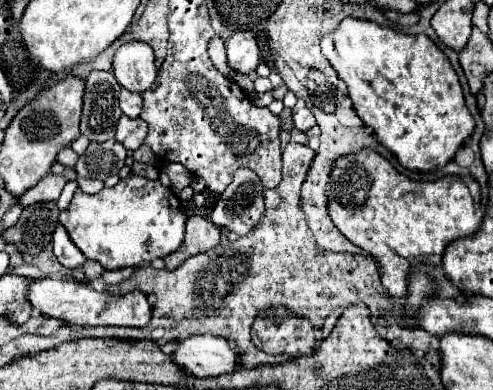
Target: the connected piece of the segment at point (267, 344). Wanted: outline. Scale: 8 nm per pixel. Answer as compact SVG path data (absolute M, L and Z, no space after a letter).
M282 305L266 307L256 315L252 323L252 343L260 351L286 353L290 357L312 353L316 347L310 321Z

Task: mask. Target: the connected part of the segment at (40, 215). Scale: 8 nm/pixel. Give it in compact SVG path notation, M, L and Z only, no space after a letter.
M54 201L34 203L26 207L18 223L4 231L6 243L14 243L22 253L40 253L50 241L58 225L58 207Z

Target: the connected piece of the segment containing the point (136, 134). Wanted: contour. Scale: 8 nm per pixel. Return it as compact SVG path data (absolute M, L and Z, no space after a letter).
M122 115L120 121L118 121L118 125L116 125L116 135L114 137L126 149L136 151L144 143L146 135L148 135L148 125L146 125L144 119L140 119L140 117L130 119L130 117Z

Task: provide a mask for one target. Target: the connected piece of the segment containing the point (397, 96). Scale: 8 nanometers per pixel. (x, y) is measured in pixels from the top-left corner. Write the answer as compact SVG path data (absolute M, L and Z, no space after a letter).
M346 17L320 41L324 57L348 85L358 117L374 129L378 143L396 155L402 167L430 171L444 167L474 131L462 87L448 57L420 33L406 35L372 21Z

